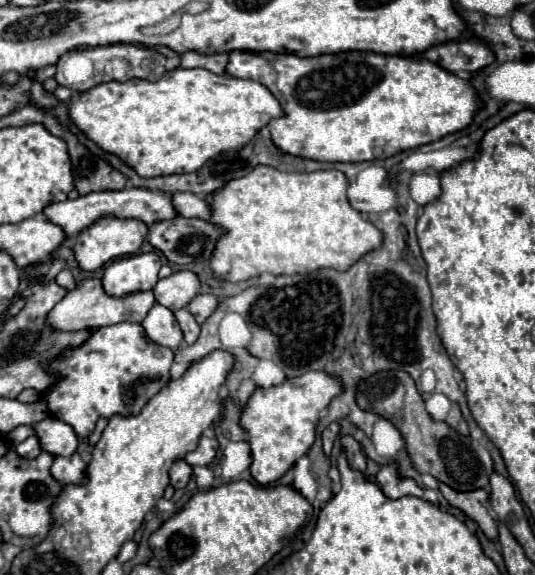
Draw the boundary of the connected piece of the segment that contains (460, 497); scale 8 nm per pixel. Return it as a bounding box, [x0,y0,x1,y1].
[440,484,498,540]

